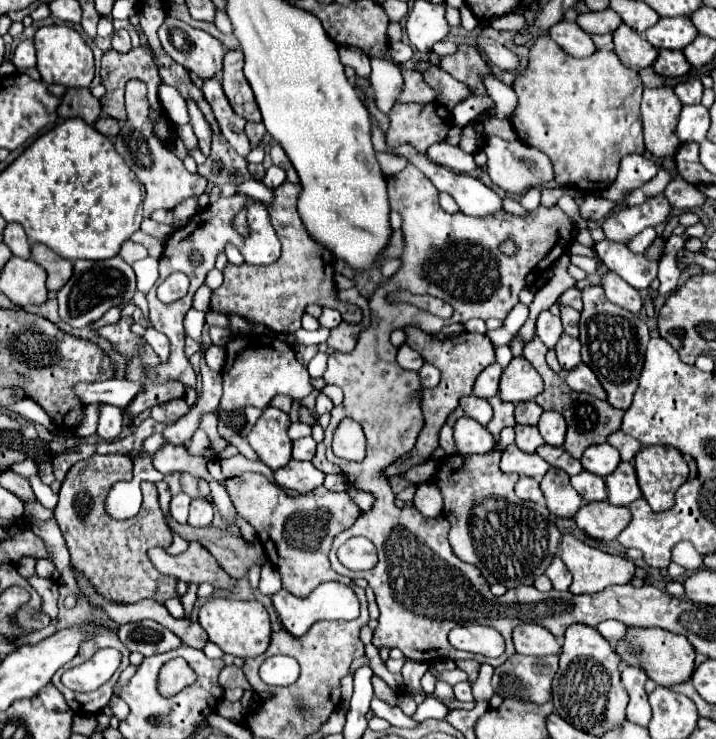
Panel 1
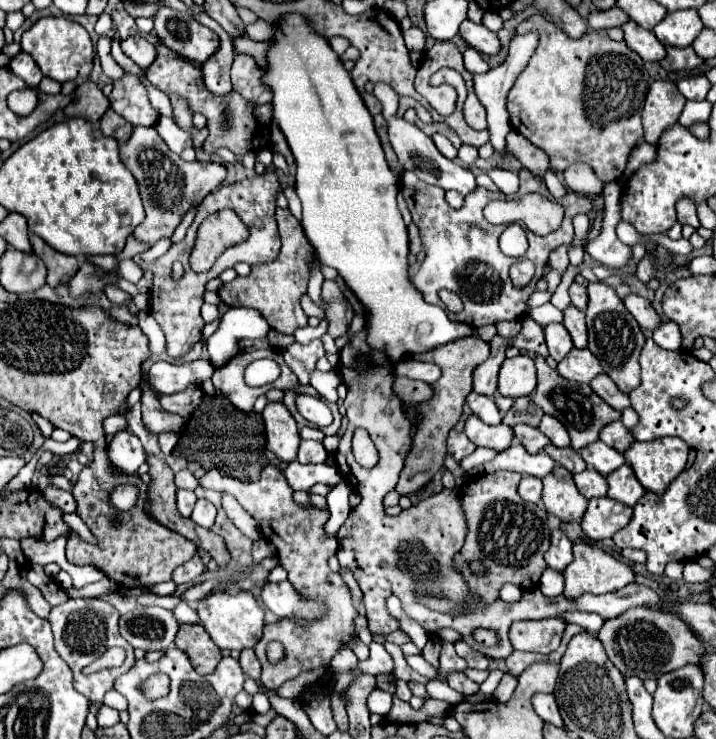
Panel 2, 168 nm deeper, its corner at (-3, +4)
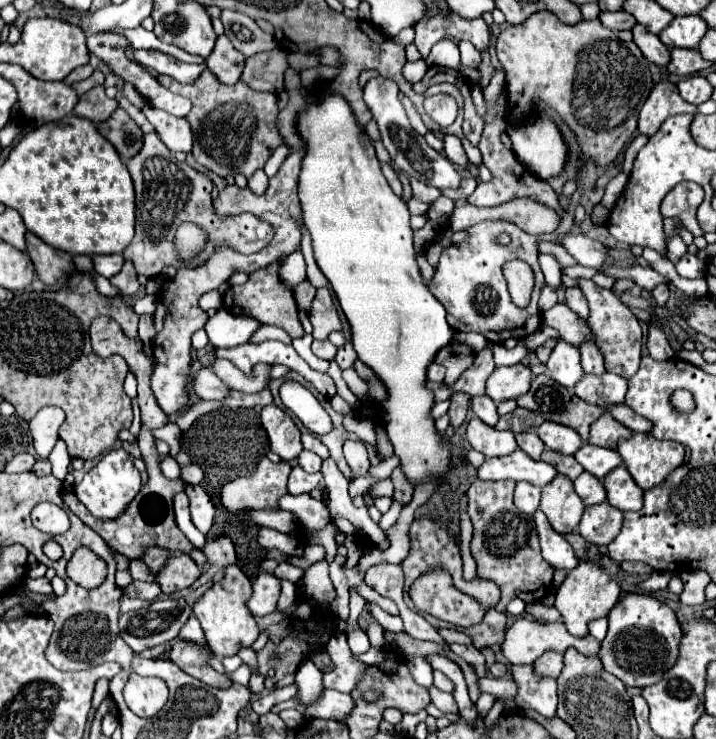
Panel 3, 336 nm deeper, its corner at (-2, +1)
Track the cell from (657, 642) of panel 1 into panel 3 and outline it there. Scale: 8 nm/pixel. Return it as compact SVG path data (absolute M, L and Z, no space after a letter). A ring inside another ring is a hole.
M629 593L621 603L617 603L609 615L609 631L601 643L599 657L605 671L619 677L627 687L649 687L669 671L677 657L683 639L681 625L671 607L649 597Z

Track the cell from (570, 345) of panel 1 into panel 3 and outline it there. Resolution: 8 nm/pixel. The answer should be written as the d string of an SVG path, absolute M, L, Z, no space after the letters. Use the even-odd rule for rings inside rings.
M585 373L573 387L575 395L599 405L599 407L609 407L623 403L625 393L627 393L627 381L615 373L601 373L601 375L591 375Z

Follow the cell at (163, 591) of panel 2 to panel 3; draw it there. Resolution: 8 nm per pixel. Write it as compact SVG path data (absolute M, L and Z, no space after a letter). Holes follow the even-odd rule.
M133 581L127 585L127 597L139 597L139 599L157 599L161 595L159 583L147 583L147 581Z

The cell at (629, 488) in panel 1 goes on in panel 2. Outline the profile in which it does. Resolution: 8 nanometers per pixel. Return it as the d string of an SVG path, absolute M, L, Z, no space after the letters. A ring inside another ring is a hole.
M624 464L608 474L608 498L626 506L634 506L644 494L646 490L638 482L630 464Z

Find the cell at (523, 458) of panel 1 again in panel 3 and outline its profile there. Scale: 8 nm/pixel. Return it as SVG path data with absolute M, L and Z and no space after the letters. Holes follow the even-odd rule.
M521 449L513 451L507 457L485 459L485 463L477 469L477 479L481 481L497 481L497 479L513 479L513 481L529 481L537 487L547 485L557 475L553 465L545 461L535 461Z

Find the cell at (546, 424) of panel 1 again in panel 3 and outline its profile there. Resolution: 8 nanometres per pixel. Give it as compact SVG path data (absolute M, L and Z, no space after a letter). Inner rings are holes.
M545 421L539 427L537 435L541 437L541 441L549 449L563 453L563 455L573 455L583 445L579 435L571 427L565 427L565 425L559 425L559 423L553 423L553 421Z

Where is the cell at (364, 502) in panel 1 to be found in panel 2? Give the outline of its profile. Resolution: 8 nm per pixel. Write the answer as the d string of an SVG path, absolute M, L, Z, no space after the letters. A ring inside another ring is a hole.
M298 460L290 462L284 472L292 490L310 490L318 482L336 486L342 480L338 468L326 464L300 464Z

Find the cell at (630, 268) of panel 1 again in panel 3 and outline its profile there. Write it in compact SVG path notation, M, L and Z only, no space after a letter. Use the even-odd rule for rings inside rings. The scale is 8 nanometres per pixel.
M581 233L565 235L559 241L583 267L601 267L609 257L609 247L601 241L593 241Z

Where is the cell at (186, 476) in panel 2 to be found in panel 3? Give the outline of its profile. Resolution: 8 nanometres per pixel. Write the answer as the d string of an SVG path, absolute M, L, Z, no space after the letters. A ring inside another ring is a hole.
M165 457L165 459L161 461L161 471L163 471L163 475L165 475L167 479L171 479L171 481L181 479L181 467L179 467L179 463L177 463L175 459L171 459L171 457Z

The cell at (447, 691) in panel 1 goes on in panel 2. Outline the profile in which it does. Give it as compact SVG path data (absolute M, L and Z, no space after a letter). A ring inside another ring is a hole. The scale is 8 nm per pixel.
M442 646L440 652L440 668L442 668L442 680L446 676L446 672L462 672L466 670L466 662L454 652L454 646Z

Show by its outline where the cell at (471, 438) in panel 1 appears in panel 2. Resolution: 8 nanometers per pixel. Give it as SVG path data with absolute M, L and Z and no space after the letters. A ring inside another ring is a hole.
M470 416L466 420L464 426L464 434L476 444L476 446L484 446L484 448L492 448L496 452L502 452L506 448L510 448L512 440L514 440L514 432L510 426L504 428L504 424L498 426L488 426L484 424L478 416Z

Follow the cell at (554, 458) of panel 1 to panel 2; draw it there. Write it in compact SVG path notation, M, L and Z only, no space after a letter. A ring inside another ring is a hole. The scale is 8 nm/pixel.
M548 444L544 448L544 452L572 474L578 474L578 472L582 472L586 468L586 462L582 460L582 456L574 448L558 448L554 444Z

